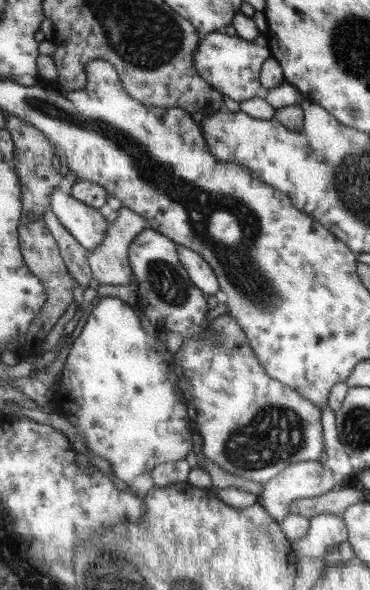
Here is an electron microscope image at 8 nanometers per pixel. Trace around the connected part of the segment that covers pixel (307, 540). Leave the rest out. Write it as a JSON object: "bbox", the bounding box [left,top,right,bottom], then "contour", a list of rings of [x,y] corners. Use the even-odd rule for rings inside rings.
{"bbox":[292,515,348,560],"contour":[[[314,515],[305,536],[292,543],[293,548],[296,547],[294,556],[297,560],[301,556],[324,557],[334,545],[347,542],[348,535],[346,522],[340,515]]]}

